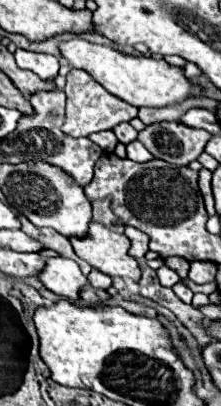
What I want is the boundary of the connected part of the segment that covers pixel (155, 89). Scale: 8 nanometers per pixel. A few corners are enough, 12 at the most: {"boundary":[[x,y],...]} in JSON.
{"boundary":[[75,37],[61,55],[135,107],[179,105],[203,87],[183,67]]}

